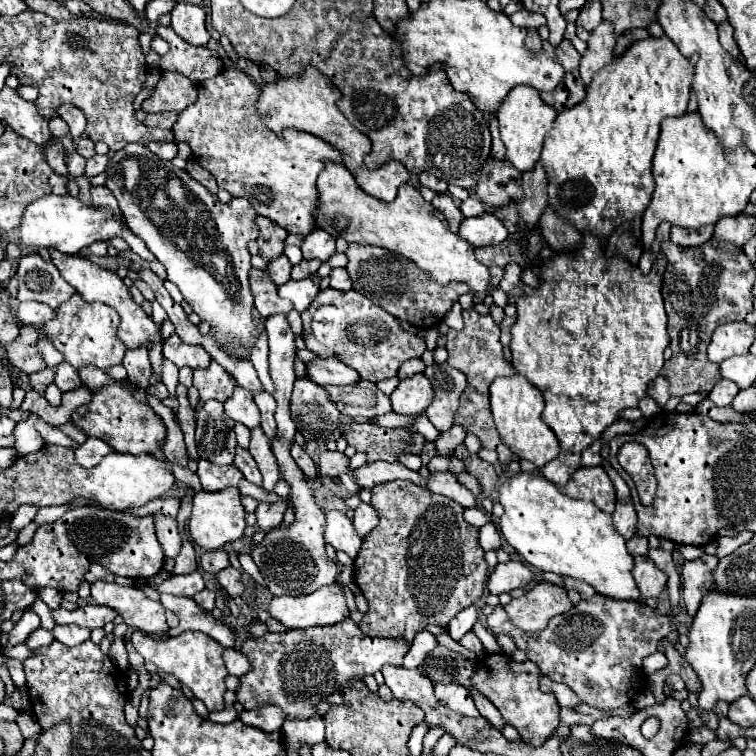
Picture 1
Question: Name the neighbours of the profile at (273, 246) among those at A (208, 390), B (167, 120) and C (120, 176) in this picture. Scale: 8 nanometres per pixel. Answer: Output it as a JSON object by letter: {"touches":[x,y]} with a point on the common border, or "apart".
{"A":"apart","B":"apart","C":{"touches":[257,226]}}

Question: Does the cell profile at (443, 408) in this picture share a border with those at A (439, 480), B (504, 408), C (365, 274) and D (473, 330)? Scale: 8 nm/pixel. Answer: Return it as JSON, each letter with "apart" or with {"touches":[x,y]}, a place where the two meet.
{"A":"apart","B":"apart","C":"apart","D":{"touches":[464,389]}}

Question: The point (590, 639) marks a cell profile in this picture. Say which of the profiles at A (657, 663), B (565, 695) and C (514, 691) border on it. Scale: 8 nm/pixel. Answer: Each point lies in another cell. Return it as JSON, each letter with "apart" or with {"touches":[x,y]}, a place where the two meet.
{"A":{"touches":[642,661]},"B":{"touches":[564,684]},"C":{"touches":[536,664]}}

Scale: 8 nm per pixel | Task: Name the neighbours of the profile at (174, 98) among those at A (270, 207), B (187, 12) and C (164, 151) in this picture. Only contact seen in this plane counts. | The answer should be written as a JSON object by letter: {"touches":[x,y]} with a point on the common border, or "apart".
{"A":{"touches":[192,103]},"B":"apart","C":"apart"}

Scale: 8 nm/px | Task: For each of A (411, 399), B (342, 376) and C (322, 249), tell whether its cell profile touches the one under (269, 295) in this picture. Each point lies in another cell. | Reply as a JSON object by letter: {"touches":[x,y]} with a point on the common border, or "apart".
{"A":"apart","B":"apart","C":"apart"}

